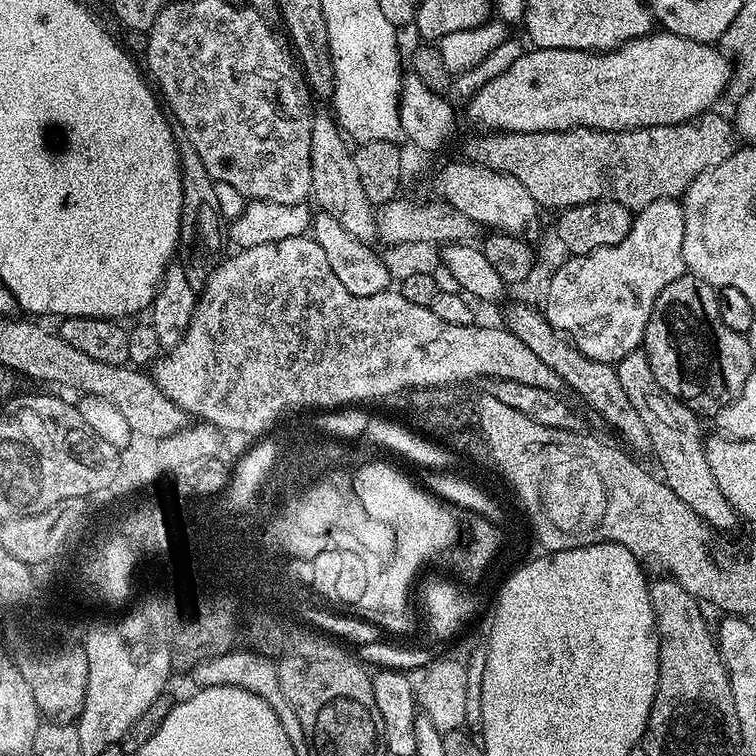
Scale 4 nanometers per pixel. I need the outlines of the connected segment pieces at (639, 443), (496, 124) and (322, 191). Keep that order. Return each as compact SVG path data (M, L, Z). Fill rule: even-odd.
M524 304L510 305L506 327L519 340L526 342L526 346L530 346L530 350L534 350L534 354L538 354L538 358L542 358L542 362L550 366L550 370L558 373L561 381L567 387L569 384L618 435L624 436L625 445L633 444L634 447L640 448L648 444L646 426L642 426L642 418L638 418L638 410L630 406L630 398L626 398L626 390L622 390L622 382L618 382L618 374L613 365L586 358L561 333L550 326L550 322L539 307L527 308Z
M663 30L653 31L651 34L626 42L620 48L613 48L611 52L583 52L582 50L558 50L557 48L533 47L525 51L509 69L497 77L490 79L486 85L474 93L467 101L468 120L472 124L481 124L481 129L488 132L565 132L571 128L597 128L599 132L625 132L631 128L653 128L667 124L683 124L695 116L709 111L712 104L721 95L725 95L728 79L732 77L732 65L725 53L719 47L702 42L694 42L690 38L682 38L673 32Z
M317 111L312 117L310 130L311 199L316 200L315 207L319 211L330 214L330 218L336 219L342 226L342 230L346 230L346 234L358 238L363 244L371 245L377 239L377 209L370 202L370 198L366 198L366 190L358 179L358 169L354 167L352 161L353 149L348 148L349 141L340 131L335 115L325 112Z

